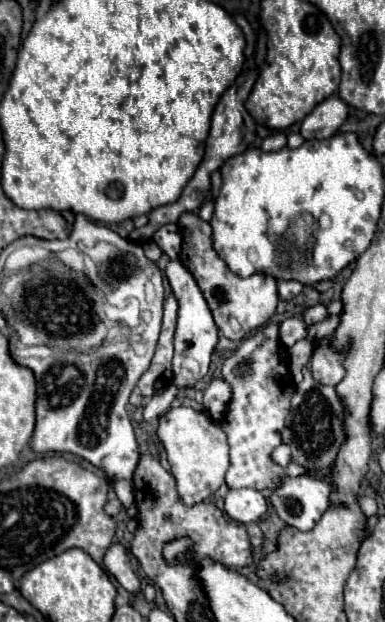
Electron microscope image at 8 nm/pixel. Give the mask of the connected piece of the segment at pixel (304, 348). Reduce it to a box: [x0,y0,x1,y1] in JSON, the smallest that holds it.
[288,339,314,383]

